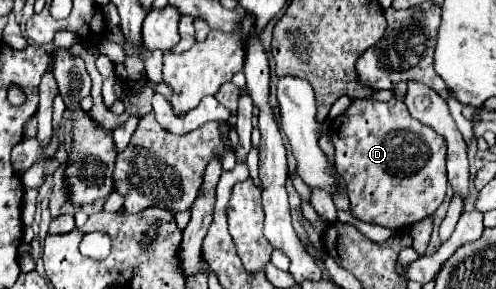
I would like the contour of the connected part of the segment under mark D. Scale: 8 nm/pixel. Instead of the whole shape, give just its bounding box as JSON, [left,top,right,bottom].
[330,99,446,229]

